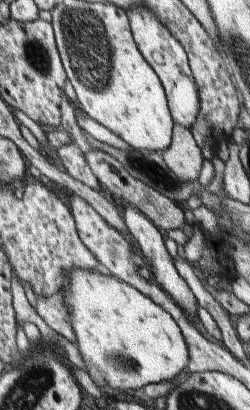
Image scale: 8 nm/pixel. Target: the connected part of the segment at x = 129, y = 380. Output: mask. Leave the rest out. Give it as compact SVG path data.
M72 268L64 296L69 297L71 324L76 334L78 350L90 376L103 381L114 390L138 390L147 384L171 381L174 376L189 366L190 350L181 326L174 320L173 314L166 312L152 297L145 296L140 289L128 282L119 280L111 274L102 274L98 270Z

